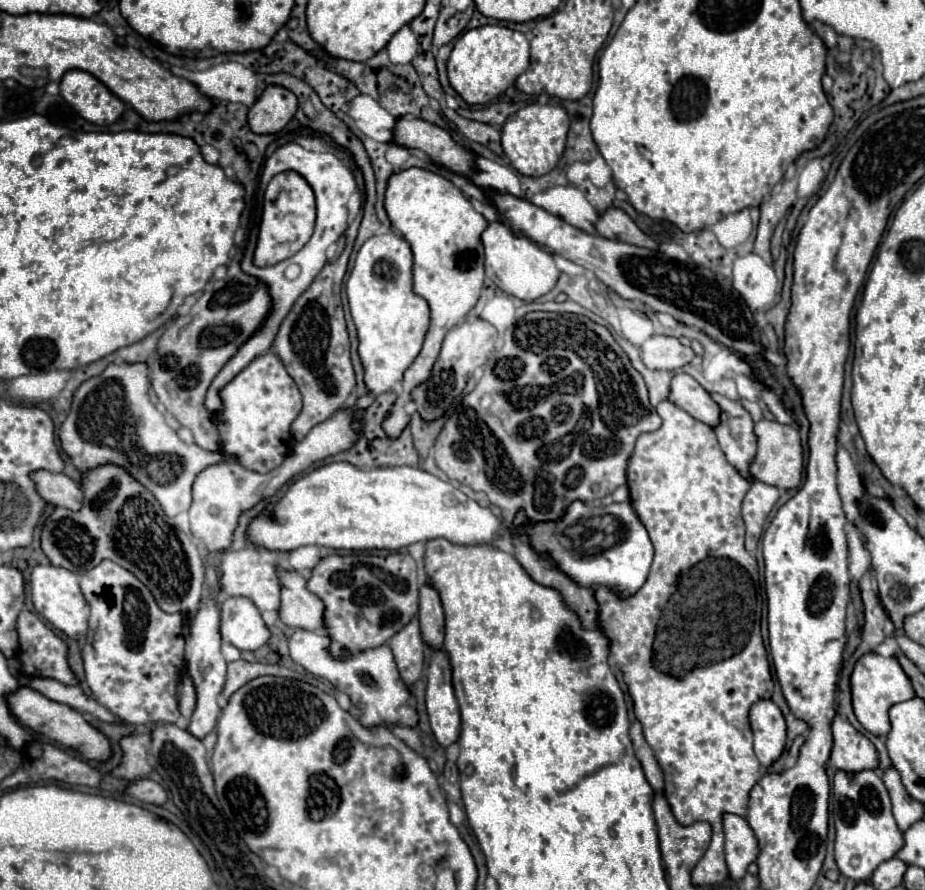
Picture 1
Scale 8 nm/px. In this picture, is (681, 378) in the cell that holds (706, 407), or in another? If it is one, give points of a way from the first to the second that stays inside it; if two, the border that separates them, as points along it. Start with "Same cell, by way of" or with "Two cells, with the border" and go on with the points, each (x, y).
Same cell, by way of (693, 398)

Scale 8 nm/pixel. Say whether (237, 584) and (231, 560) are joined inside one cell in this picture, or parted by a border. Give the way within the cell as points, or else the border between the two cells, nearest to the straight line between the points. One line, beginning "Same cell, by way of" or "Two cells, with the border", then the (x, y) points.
Same cell, by way of (231, 573)

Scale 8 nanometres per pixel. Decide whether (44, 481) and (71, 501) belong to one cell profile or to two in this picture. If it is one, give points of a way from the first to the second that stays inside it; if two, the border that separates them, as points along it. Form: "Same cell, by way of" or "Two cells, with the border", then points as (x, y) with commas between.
Same cell, by way of (53, 495)

